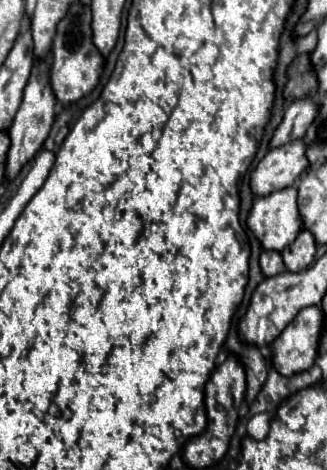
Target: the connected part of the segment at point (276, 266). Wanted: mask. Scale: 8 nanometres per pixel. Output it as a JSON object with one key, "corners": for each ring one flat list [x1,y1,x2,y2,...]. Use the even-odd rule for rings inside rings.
{"corners":[[264,251,260,255,260,269,262,269,262,275,266,275,266,277,280,275,284,271,282,255,276,253,276,251]]}

